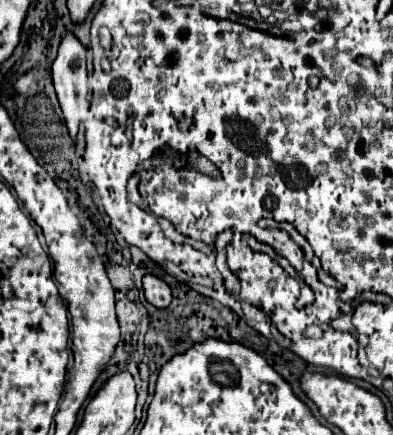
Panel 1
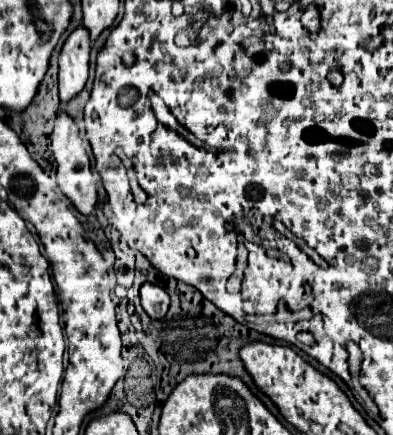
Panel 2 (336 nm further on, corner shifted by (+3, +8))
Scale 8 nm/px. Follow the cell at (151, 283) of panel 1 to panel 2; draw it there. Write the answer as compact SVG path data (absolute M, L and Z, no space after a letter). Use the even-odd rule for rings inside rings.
M144 282L142 288L140 288L140 300L142 300L142 308L146 310L146 314L150 318L162 318L162 316L166 316L168 304L170 304L170 296L158 284Z

